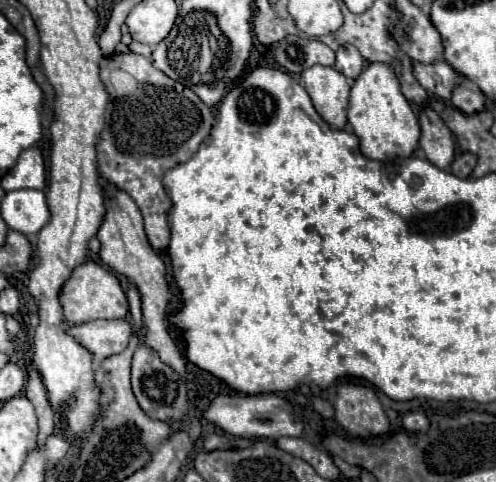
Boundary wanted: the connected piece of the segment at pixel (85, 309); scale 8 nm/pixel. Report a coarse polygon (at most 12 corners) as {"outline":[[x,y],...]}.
{"outline":[[96,262],[60,288],[72,324],[128,314],[118,278]]}

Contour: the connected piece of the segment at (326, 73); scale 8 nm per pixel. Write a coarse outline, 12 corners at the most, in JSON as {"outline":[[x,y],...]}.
{"outline":[[312,66],[302,84],[324,122],[342,130],[350,98],[346,76]]}

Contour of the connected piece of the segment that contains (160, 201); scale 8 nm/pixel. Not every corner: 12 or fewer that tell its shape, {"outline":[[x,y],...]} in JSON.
{"outline":[[132,52],[104,56],[100,172],[170,242],[162,176],[212,128],[188,86]]}

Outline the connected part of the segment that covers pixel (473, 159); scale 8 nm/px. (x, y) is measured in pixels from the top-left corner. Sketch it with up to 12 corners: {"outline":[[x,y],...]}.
{"outline":[[464,152],[454,158],[450,172],[468,178],[478,156]]}

